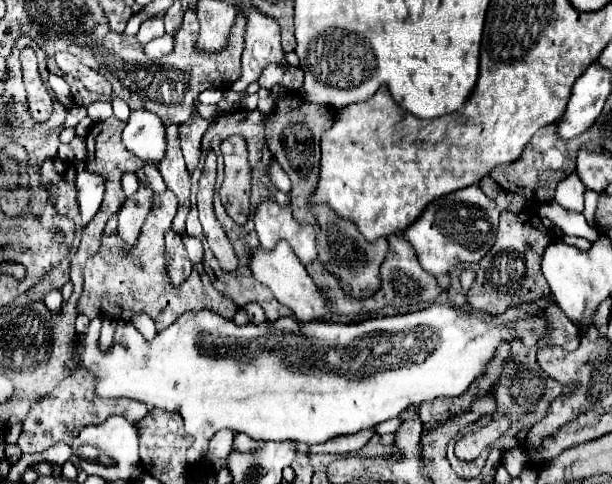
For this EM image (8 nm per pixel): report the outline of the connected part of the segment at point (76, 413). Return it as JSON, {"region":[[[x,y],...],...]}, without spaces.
{"region":[[[79,368],[77,372],[73,372],[71,376],[67,376],[53,390],[53,394],[49,394],[43,400],[39,400],[29,410],[29,414],[25,418],[25,424],[23,424],[23,432],[21,432],[17,444],[19,444],[19,448],[25,454],[35,454],[35,452],[43,452],[43,450],[51,448],[57,442],[71,444],[85,426],[89,426],[89,424],[101,424],[103,420],[107,420],[113,414],[127,418],[131,424],[137,424],[147,412],[149,412],[149,408],[145,404],[137,402],[137,400],[125,400],[125,398],[101,400],[93,392],[93,376],[89,376],[89,372],[85,372],[85,368]]]}

